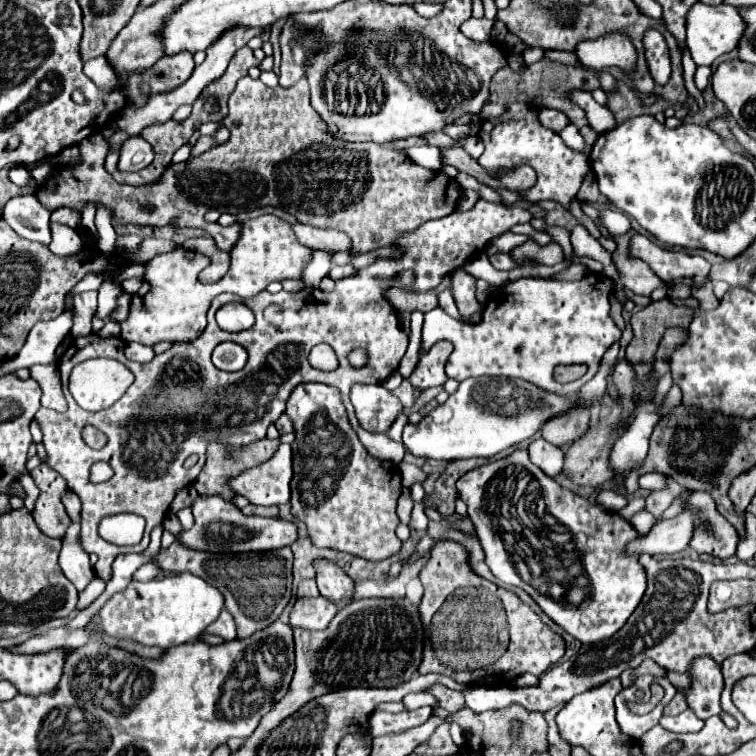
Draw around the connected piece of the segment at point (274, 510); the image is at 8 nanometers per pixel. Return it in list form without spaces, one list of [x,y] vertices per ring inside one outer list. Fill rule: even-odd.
[[[250,505],[243,508],[242,512],[247,515],[257,515],[262,517],[276,518],[279,516],[279,508],[276,506],[255,506],[250,509]]]

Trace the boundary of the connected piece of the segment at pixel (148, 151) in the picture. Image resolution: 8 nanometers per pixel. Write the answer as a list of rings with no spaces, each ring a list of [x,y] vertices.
[[[132,136],[120,148],[118,170],[122,170],[122,172],[142,170],[152,162],[152,158],[154,158],[152,146],[142,136]]]

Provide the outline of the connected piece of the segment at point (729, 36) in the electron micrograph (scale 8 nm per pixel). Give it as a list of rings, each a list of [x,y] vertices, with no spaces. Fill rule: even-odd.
[[[696,2],[688,12],[686,44],[696,64],[710,66],[718,56],[734,50],[736,42],[740,42],[740,34],[744,34],[744,18],[740,18],[740,8],[736,6],[728,6],[728,4],[706,6],[702,2]]]

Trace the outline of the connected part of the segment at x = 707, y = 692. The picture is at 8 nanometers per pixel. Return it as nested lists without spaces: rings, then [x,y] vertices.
[[[696,658],[688,668],[690,686],[680,688],[686,696],[688,706],[700,720],[708,720],[714,714],[720,714],[720,694],[724,688],[724,678],[720,666],[712,662],[712,658]]]

